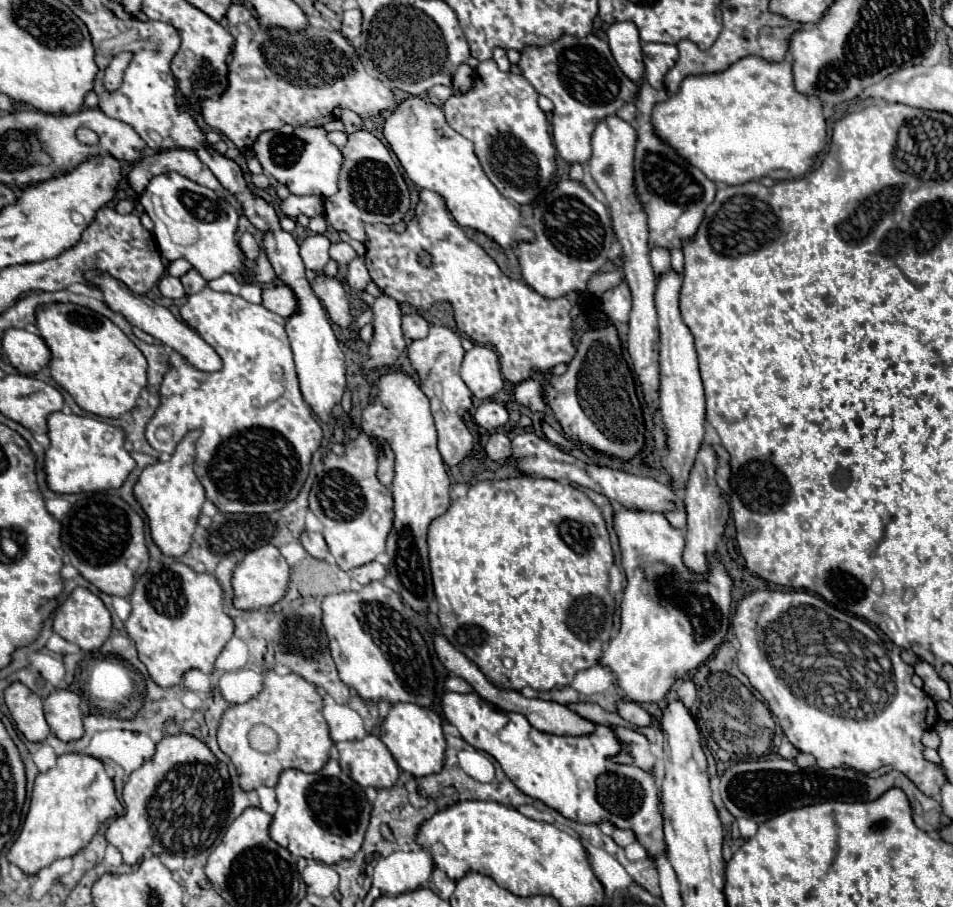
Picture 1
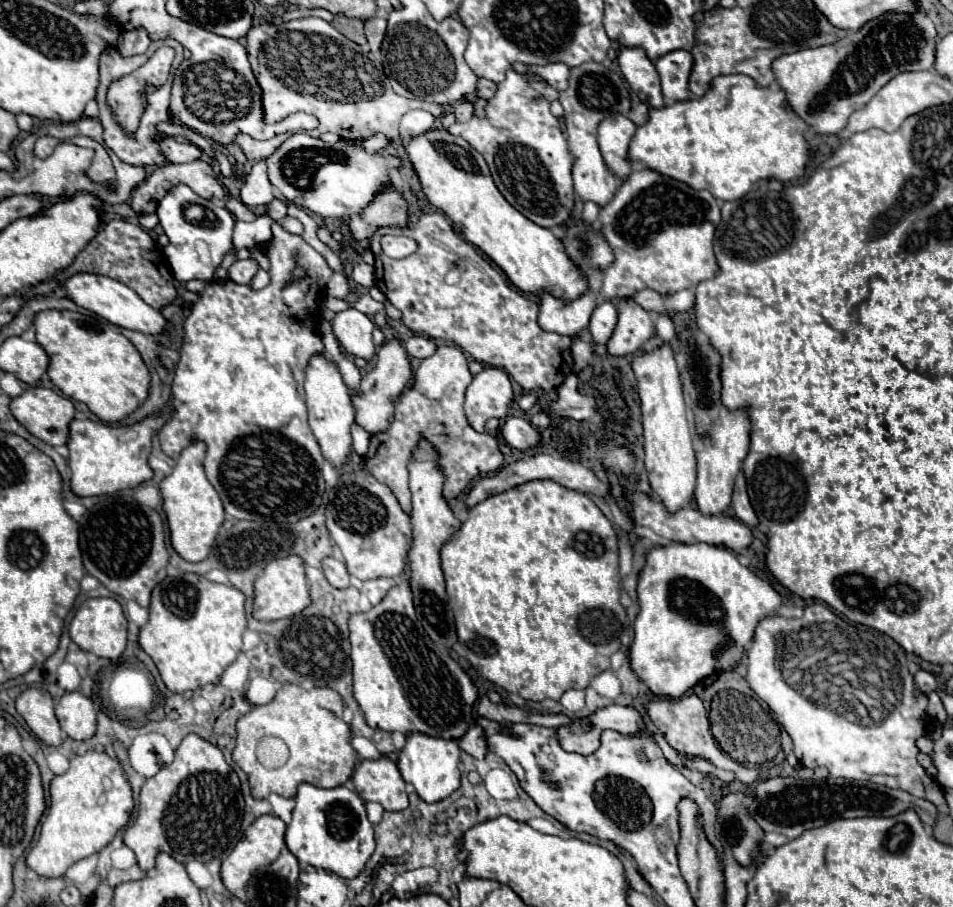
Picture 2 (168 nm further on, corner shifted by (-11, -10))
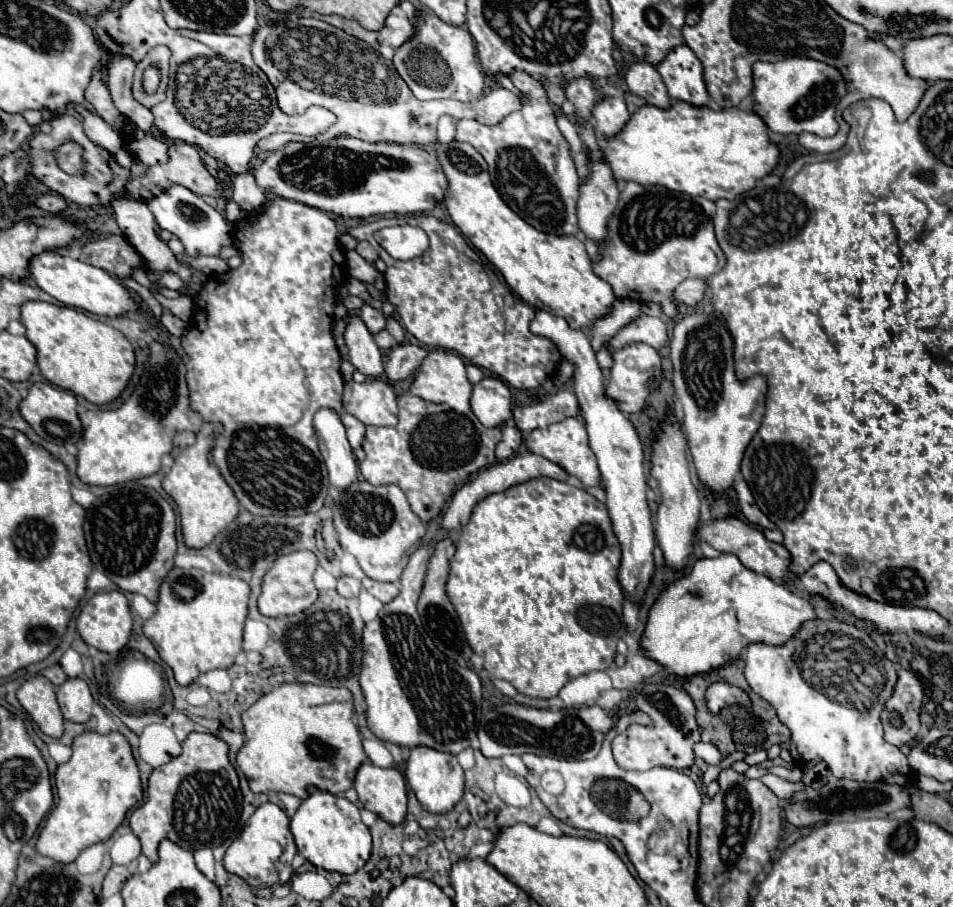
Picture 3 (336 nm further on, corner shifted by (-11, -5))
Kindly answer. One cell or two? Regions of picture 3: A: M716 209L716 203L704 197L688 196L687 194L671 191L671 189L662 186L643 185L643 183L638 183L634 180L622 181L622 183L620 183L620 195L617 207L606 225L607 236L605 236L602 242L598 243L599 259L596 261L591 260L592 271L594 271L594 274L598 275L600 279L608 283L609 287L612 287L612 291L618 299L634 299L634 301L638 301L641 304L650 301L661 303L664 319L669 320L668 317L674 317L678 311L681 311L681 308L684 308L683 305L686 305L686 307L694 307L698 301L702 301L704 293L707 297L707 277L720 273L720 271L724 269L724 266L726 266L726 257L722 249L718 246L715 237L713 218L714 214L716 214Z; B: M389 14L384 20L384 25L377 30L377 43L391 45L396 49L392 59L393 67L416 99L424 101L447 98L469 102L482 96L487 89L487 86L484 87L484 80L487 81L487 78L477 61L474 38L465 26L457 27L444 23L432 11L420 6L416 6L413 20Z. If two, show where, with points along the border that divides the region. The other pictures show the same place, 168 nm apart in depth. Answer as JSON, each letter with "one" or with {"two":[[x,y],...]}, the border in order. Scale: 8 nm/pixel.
{"A":{"two":[[705,280],[703,278],[686,278],[671,293],[670,297],[681,307]]},"B":{"two":[[411,20],[412,33],[395,48]]}}

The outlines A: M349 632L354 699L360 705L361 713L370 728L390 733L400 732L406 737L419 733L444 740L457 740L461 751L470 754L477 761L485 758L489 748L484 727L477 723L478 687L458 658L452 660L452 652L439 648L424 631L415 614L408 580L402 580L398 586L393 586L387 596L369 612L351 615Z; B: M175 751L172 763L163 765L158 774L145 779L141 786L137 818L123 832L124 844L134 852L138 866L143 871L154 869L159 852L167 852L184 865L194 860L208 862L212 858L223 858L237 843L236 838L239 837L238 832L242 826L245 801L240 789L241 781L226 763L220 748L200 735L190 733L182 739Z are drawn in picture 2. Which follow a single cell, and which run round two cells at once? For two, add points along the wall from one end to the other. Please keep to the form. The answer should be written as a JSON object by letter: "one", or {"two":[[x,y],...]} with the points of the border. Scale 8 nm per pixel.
{"A":{"two":[[477,724],[470,727],[457,740]]},"B":"one"}

